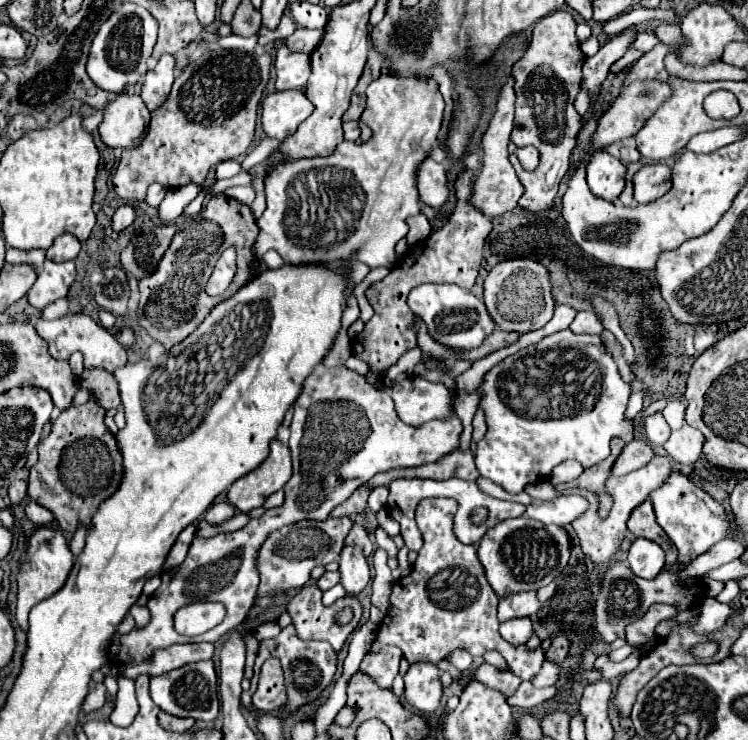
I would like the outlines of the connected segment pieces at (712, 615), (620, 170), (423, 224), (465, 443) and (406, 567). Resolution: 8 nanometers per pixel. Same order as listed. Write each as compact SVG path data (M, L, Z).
M708 597L704 601L700 617L692 625L692 631L698 633L698 635L712 635L722 625L726 625L730 621L730 617L732 617L732 607L730 605L722 605L718 601L714 601L712 597Z
M604 149L590 155L586 163L586 181L596 197L614 201L626 185L624 177L626 177L626 167L620 159L612 157Z
M420 213L420 215L414 215L408 219L408 225L410 225L410 231L406 235L406 241L408 245L416 245L418 241L426 239L430 233L432 233L432 227L428 223L428 219Z
M456 391L456 415L460 417L462 425L464 425L464 433L462 433L462 441L460 441L460 449L468 449L470 447L470 439L472 439L472 417L476 413L476 407L480 403L480 393L472 393L470 397L462 397L462 391Z
M404 545L404 547L398 553L398 566L392 570L394 581L398 581L398 579L402 579L402 577L405 577L410 573L412 566L408 561L408 553L409 549L406 547L406 545Z

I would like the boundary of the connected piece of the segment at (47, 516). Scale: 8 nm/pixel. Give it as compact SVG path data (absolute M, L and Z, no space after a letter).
M28 501L28 505L26 505L26 517L28 517L32 523L36 523L36 525L46 525L46 523L50 523L50 521L54 519L54 515L52 515L48 509L40 507L40 505L34 503L34 501Z

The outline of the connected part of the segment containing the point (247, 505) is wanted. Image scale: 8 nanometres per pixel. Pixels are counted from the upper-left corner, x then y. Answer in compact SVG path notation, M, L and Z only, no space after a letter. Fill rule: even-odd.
M274 441L270 445L268 459L248 475L240 477L236 483L232 483L232 487L228 489L228 501L238 511L248 513L250 509L264 505L266 497L282 489L290 477L290 451L286 445Z

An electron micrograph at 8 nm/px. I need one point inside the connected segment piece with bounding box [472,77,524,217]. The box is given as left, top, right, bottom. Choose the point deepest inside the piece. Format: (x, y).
(497, 190)

